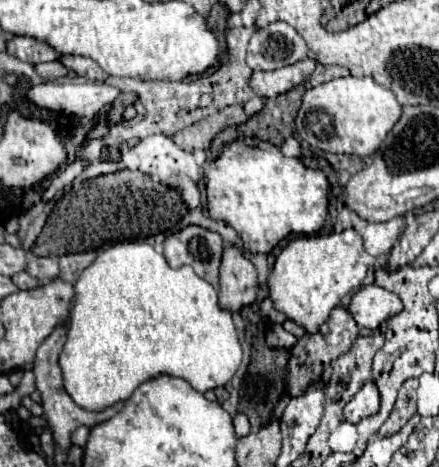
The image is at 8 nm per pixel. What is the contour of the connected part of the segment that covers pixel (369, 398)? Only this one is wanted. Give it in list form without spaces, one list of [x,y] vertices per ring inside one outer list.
[[[367,382],[367,384],[351,398],[351,402],[343,408],[345,420],[351,422],[351,424],[357,424],[357,422],[361,422],[363,418],[375,414],[375,412],[379,410],[379,400],[381,400],[379,390],[375,388],[373,382]]]

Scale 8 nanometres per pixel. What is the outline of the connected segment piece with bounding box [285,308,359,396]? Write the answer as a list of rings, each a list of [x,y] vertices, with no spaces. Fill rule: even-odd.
[[[335,308],[329,316],[329,320],[319,328],[317,334],[309,336],[305,334],[303,338],[297,340],[297,344],[291,348],[291,358],[289,358],[289,366],[287,366],[287,374],[285,374],[285,384],[291,396],[299,396],[299,392],[303,392],[303,388],[313,382],[315,378],[319,378],[319,374],[323,374],[323,370],[327,368],[327,364],[331,364],[335,358],[339,358],[343,352],[347,352],[347,348],[351,348],[351,342],[359,336],[357,324],[355,320],[351,320],[351,316],[347,316],[347,308]]]

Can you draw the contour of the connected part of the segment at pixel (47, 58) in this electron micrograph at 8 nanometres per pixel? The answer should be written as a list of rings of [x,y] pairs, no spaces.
[[[13,36],[7,42],[7,54],[29,62],[29,64],[39,64],[39,62],[51,62],[57,60],[61,54],[55,52],[49,44],[39,42],[35,38],[25,38],[25,36]]]

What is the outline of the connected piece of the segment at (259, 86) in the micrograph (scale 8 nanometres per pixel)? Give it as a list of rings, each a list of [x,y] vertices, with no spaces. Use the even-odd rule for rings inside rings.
[[[307,58],[297,64],[283,66],[279,70],[253,72],[249,78],[249,86],[261,98],[275,98],[279,94],[285,94],[293,86],[307,82],[313,70],[315,70],[315,60]]]

